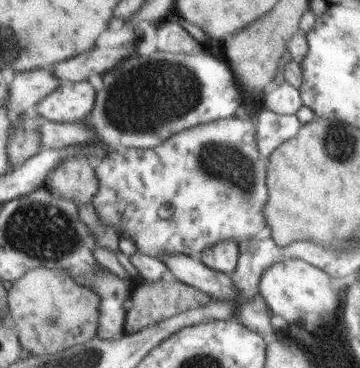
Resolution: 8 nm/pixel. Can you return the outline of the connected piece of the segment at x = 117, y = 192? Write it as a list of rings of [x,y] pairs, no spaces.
[[[247,107],[247,111],[243,111],[240,115],[235,115],[231,118],[221,119],[215,123],[207,123],[193,127],[177,135],[173,135],[171,139],[163,141],[161,145],[153,147],[153,149],[135,149],[129,148],[123,151],[116,151],[108,154],[96,167],[97,179],[99,179],[99,191],[93,197],[93,205],[99,211],[101,221],[107,227],[113,227],[117,237],[129,237],[135,241],[138,251],[142,251],[145,255],[150,255],[156,258],[169,255],[169,253],[179,253],[179,255],[189,255],[193,259],[202,259],[203,251],[207,251],[209,247],[215,247],[217,243],[223,241],[236,241],[238,244],[245,244],[243,238],[249,239],[259,233],[267,225],[265,219],[265,208],[269,203],[269,195],[267,195],[267,177],[269,177],[269,159],[263,158],[259,150],[259,119],[256,119],[255,111],[251,111],[251,107]]]

